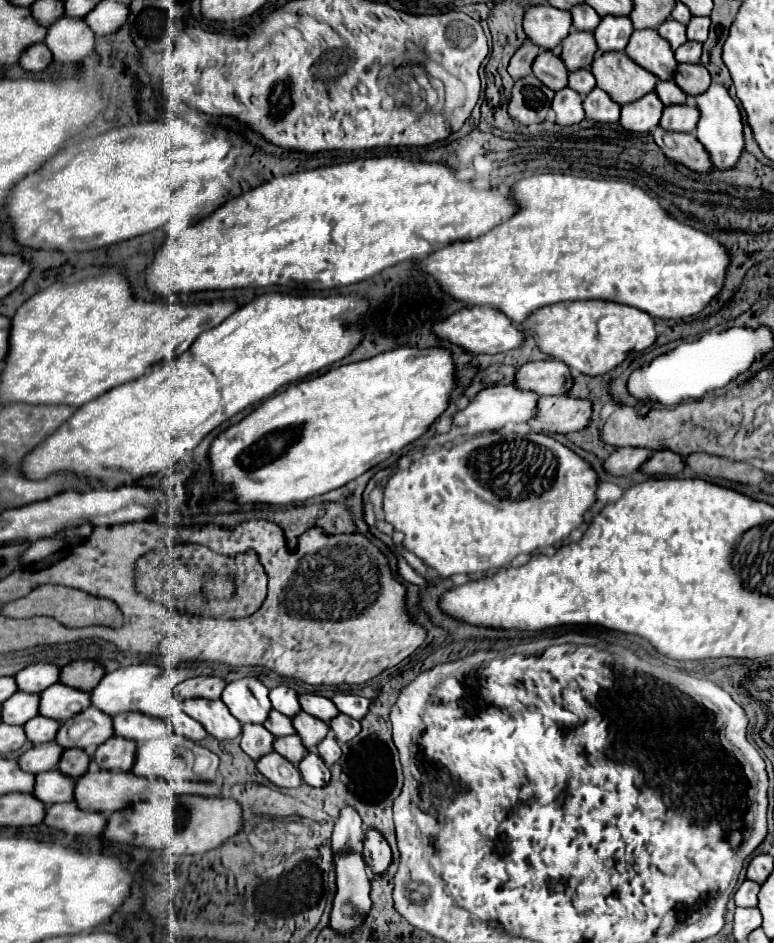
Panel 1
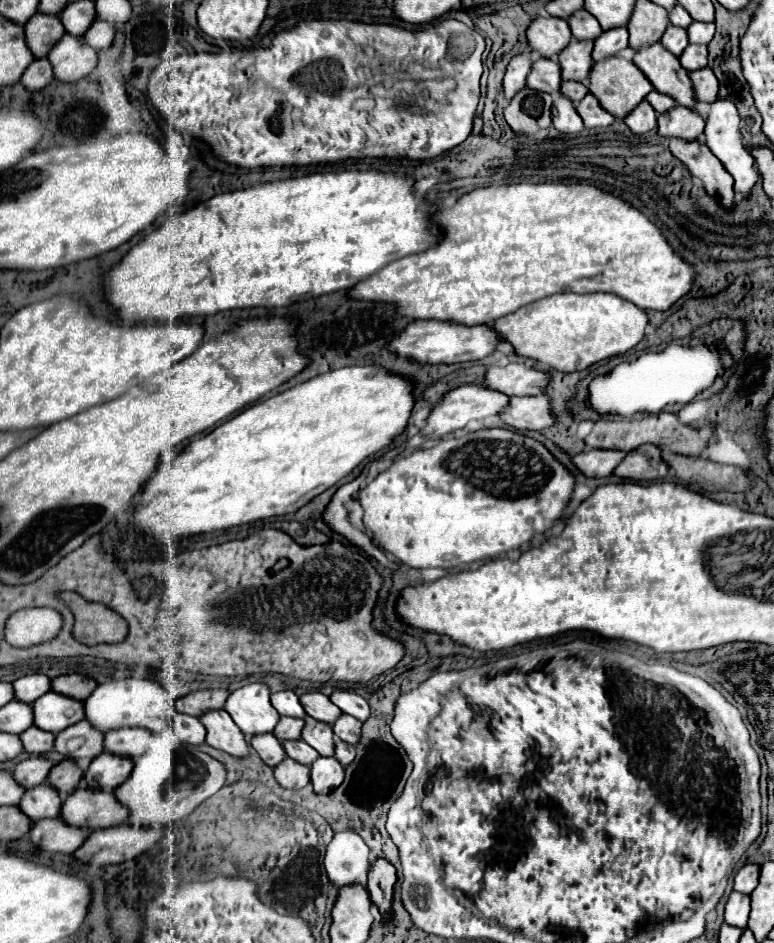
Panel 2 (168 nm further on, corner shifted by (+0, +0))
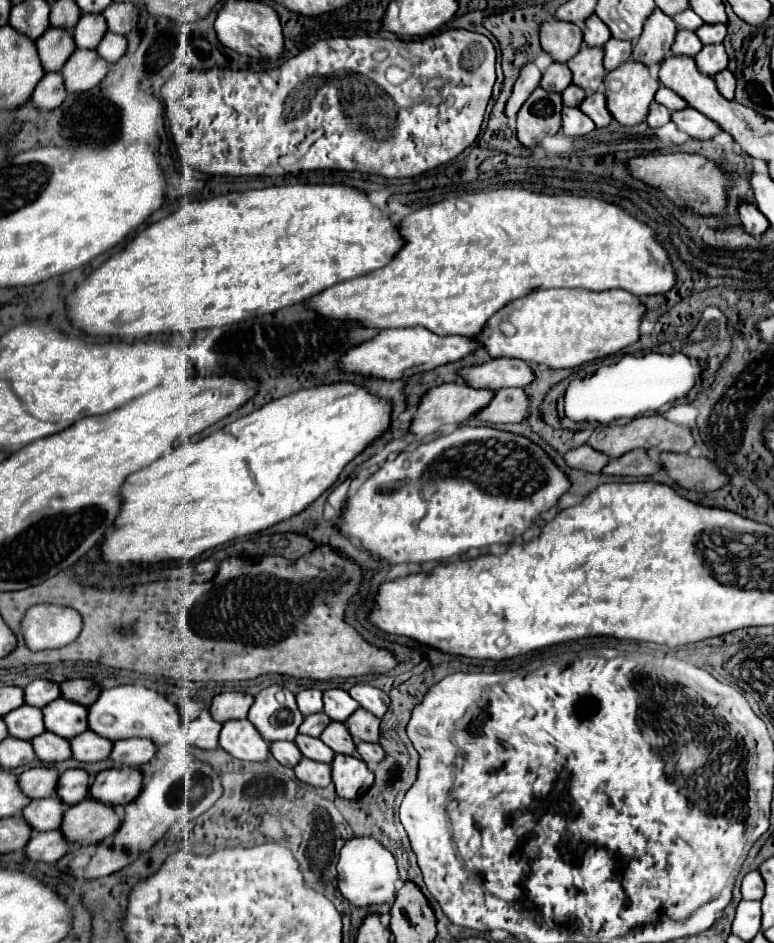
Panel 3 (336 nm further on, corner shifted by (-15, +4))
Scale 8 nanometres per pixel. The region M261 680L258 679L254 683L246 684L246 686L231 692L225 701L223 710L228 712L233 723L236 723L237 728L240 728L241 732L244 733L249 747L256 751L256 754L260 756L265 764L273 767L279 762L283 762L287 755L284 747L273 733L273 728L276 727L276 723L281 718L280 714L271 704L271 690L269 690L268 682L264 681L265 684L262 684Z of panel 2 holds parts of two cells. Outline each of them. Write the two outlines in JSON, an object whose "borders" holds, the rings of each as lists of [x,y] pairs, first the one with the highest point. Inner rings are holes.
{"borders":[[[[261,680],[231,692],[223,707],[244,733],[247,742],[256,734],[273,733],[273,728],[281,718],[271,704],[268,682],[262,684]]],[[[274,733],[256,734],[248,743],[249,747],[256,751],[256,754],[270,767],[276,766],[279,762],[283,762],[284,758],[287,758],[284,747]]]]}

